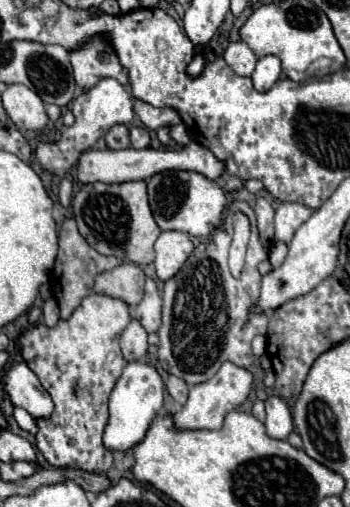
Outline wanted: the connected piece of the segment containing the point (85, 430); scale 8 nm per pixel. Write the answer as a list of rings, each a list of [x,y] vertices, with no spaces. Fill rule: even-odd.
[[[92,292],[82,300],[82,304],[74,310],[74,314],[68,320],[60,320],[54,328],[36,324],[20,336],[18,348],[22,350],[24,362],[38,376],[40,384],[50,392],[56,404],[50,418],[36,420],[40,428],[36,434],[36,444],[38,450],[48,460],[48,464],[56,468],[80,468],[86,472],[106,472],[112,468],[114,458],[112,452],[106,450],[102,444],[102,432],[108,422],[108,396],[126,364],[120,352],[118,338],[126,328],[126,324],[130,324],[130,320],[132,320],[130,306],[124,300],[116,300],[106,294]]]

